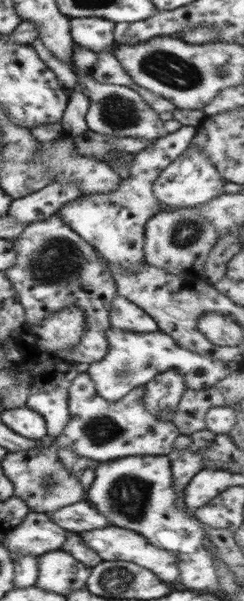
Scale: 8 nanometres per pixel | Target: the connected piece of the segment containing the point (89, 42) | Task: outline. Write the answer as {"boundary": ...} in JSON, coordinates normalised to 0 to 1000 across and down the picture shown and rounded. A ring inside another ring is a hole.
{"boundary":[[[393,28],[295,30],[283,35],[291,62],[348,82],[393,88],[439,85],[471,70],[463,52],[471,40]]]}

